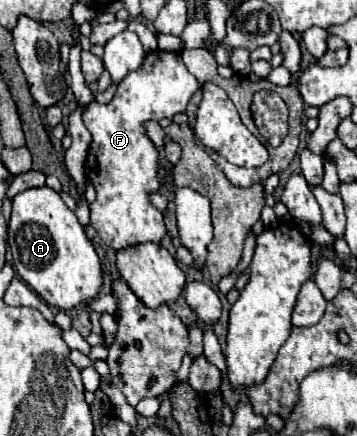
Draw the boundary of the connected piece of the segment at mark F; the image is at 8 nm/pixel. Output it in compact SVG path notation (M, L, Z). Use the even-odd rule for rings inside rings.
M154 50L146 56L142 66L134 72L130 72L120 84L114 94L114 98L108 104L100 104L98 100L92 100L90 106L84 110L84 124L92 134L92 144L88 148L88 158L86 158L86 178L92 182L96 188L96 200L90 204L90 224L102 238L106 246L112 250L120 252L128 246L144 244L144 242L156 242L160 244L162 238L166 236L166 226L164 226L164 216L160 210L156 210L150 202L150 194L160 192L162 188L162 166L160 166L160 154L152 140L146 136L146 122L148 120L162 120L170 118L178 112L184 112L190 98L198 92L200 82L186 70L182 58L178 52L162 52Z

